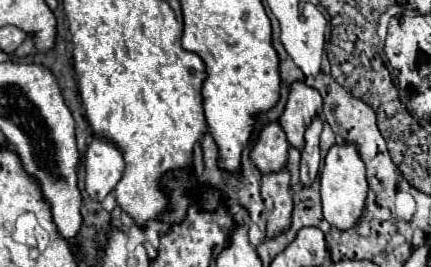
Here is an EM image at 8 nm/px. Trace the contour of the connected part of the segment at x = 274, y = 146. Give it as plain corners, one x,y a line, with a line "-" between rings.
270,122
262,128
258,142
250,152
250,158
264,174
280,172
286,168
288,148
290,148
290,144
286,140
284,130
278,124

